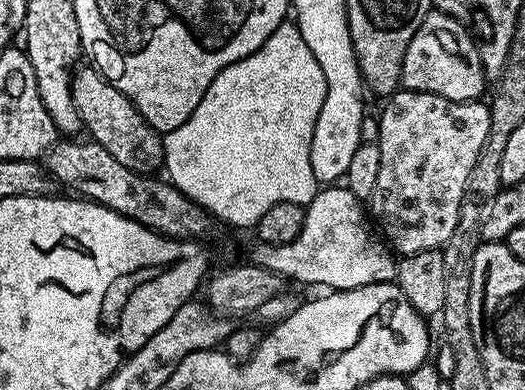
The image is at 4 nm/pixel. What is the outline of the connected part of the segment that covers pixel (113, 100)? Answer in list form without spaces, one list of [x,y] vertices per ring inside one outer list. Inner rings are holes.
[[[75,68],[71,72],[70,94],[78,117],[82,120],[82,129],[90,132],[87,133],[89,140],[100,143],[100,147],[104,147],[112,159],[124,163],[124,167],[132,171],[150,175],[161,170],[164,165],[163,134],[153,129],[144,115],[140,115],[138,108],[123,93],[116,91],[116,87],[112,87],[112,83],[108,83],[97,69],[82,68]]]

